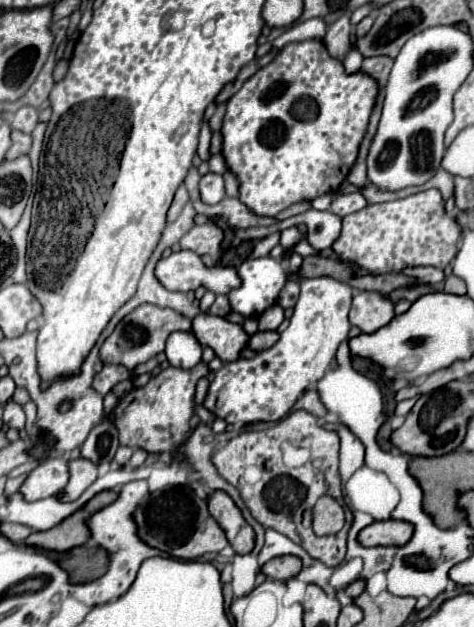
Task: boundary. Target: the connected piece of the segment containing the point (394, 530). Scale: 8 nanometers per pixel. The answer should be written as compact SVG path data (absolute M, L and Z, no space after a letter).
M395 519L375 521L373 525L365 527L359 533L359 543L365 547L375 547L375 545L399 547L413 537L413 531L415 531L413 525L407 521L395 521Z

